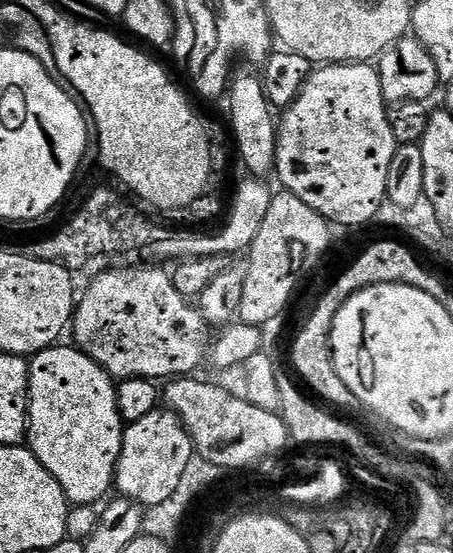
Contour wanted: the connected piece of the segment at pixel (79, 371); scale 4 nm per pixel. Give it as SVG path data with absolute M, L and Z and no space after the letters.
M57 343L31 358L26 441L38 463L58 479L58 487L73 506L95 506L113 488L126 425L120 420L113 378L81 349L64 344Z

